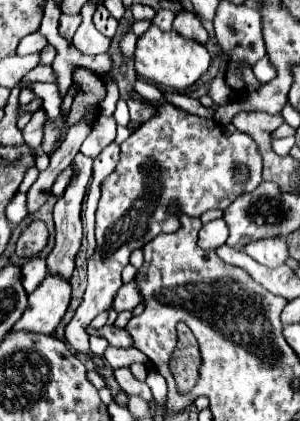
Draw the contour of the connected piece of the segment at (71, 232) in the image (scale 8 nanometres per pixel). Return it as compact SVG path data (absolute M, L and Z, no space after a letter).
M77 154L71 162L73 168L73 178L65 190L65 194L57 200L55 210L53 210L53 218L55 218L55 248L51 250L51 254L47 256L47 270L51 274L63 274L63 278L69 278L71 272L75 270L75 254L81 248L81 240L83 240L83 226L81 226L81 198L85 196L85 188L93 176L93 160L87 158L85 154Z

